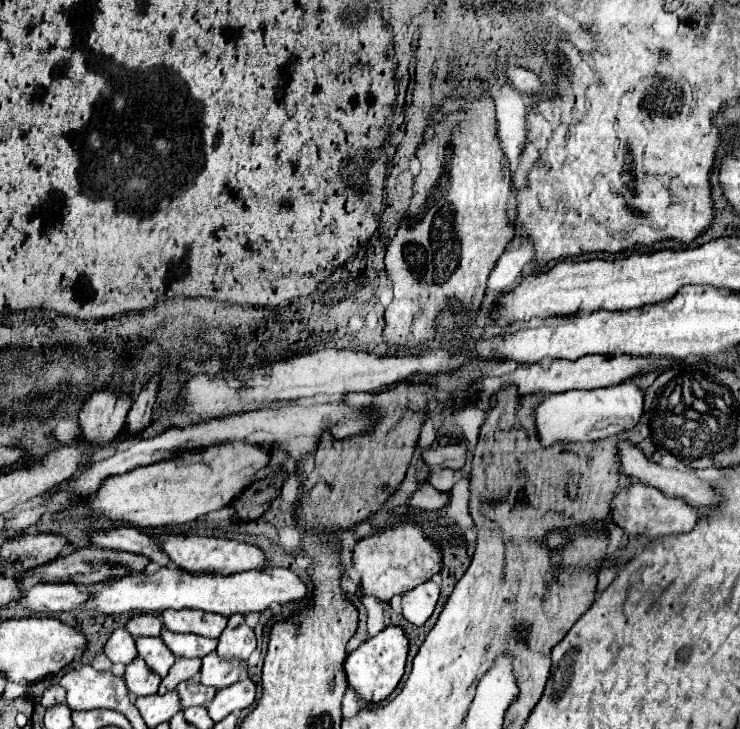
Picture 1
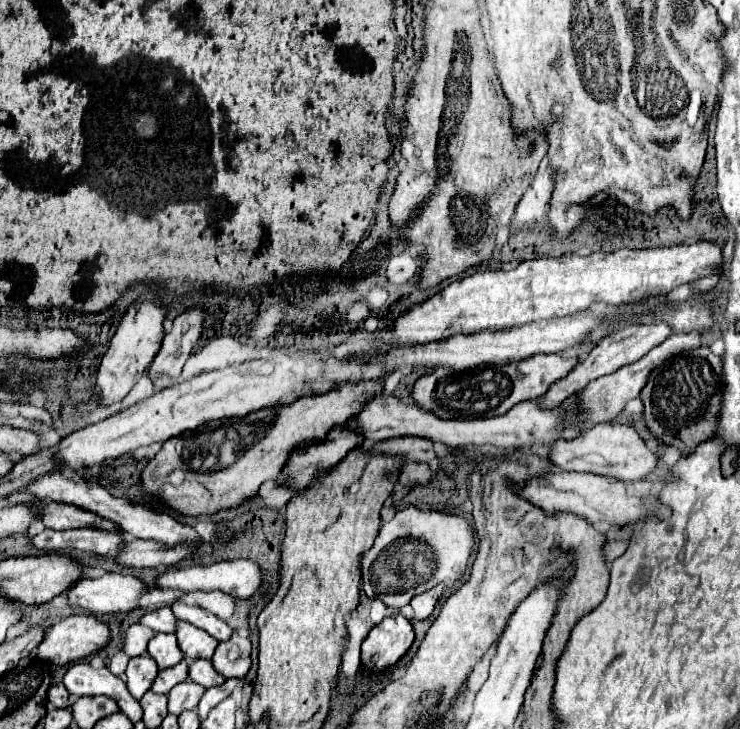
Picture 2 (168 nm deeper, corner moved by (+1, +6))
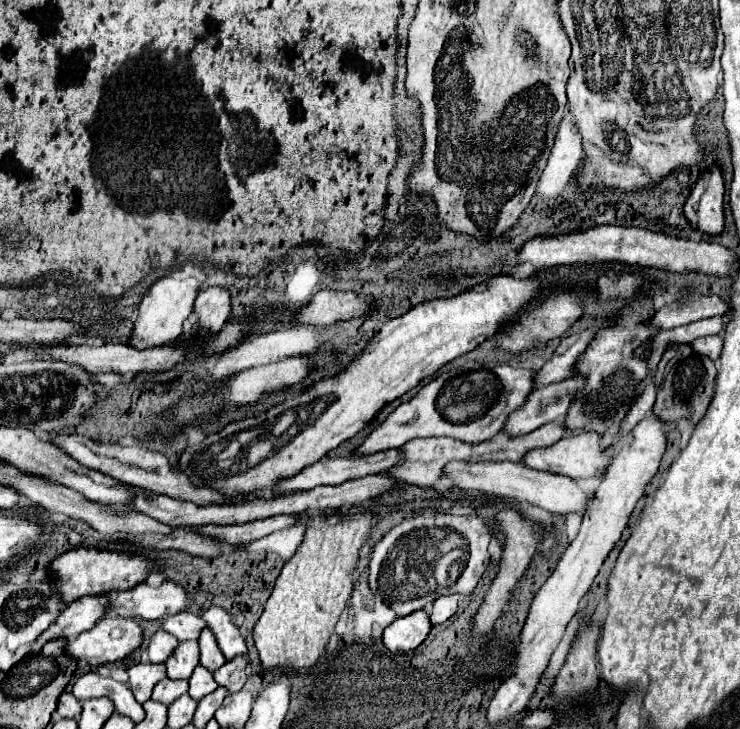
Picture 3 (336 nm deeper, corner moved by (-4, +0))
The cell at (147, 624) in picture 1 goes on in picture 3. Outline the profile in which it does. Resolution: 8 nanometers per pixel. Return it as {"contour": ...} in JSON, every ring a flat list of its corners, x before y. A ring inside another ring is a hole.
{"contour":[[179,612,173,616,167,616,163,620,163,630,173,634,177,640,197,640,199,632,205,628,205,620,201,620,193,612]]}

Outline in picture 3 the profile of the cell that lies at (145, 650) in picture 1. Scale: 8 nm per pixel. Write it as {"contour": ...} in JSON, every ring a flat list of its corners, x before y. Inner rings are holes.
{"contour":[[193,640,179,642,177,652,173,652,173,656,169,656,169,662,165,662,167,676,173,678,173,680,189,678,197,664,199,664,199,646,197,646,197,642,193,642]]}

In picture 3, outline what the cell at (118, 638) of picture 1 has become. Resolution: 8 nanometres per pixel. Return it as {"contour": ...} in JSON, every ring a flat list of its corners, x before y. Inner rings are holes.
{"contour":[[157,630,153,636,151,636,151,642,149,642,149,660,151,662,165,662,171,652,175,650,175,646,179,644,177,638,173,638,171,634,167,634,165,630]]}

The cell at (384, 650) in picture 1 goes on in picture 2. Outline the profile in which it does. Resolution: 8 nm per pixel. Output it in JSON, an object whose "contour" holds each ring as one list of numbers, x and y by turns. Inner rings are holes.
{"contour":[[402,614,384,618,370,630,362,644,362,664,380,672,394,666,414,642,414,628]]}

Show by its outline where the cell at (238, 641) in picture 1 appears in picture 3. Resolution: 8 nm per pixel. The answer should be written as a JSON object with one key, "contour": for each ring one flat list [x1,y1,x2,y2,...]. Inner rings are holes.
{"contour":[[235,656,233,660,227,660,221,668,217,668,213,676,219,686,229,688,229,692,239,692,247,682,247,664,247,656]]}

